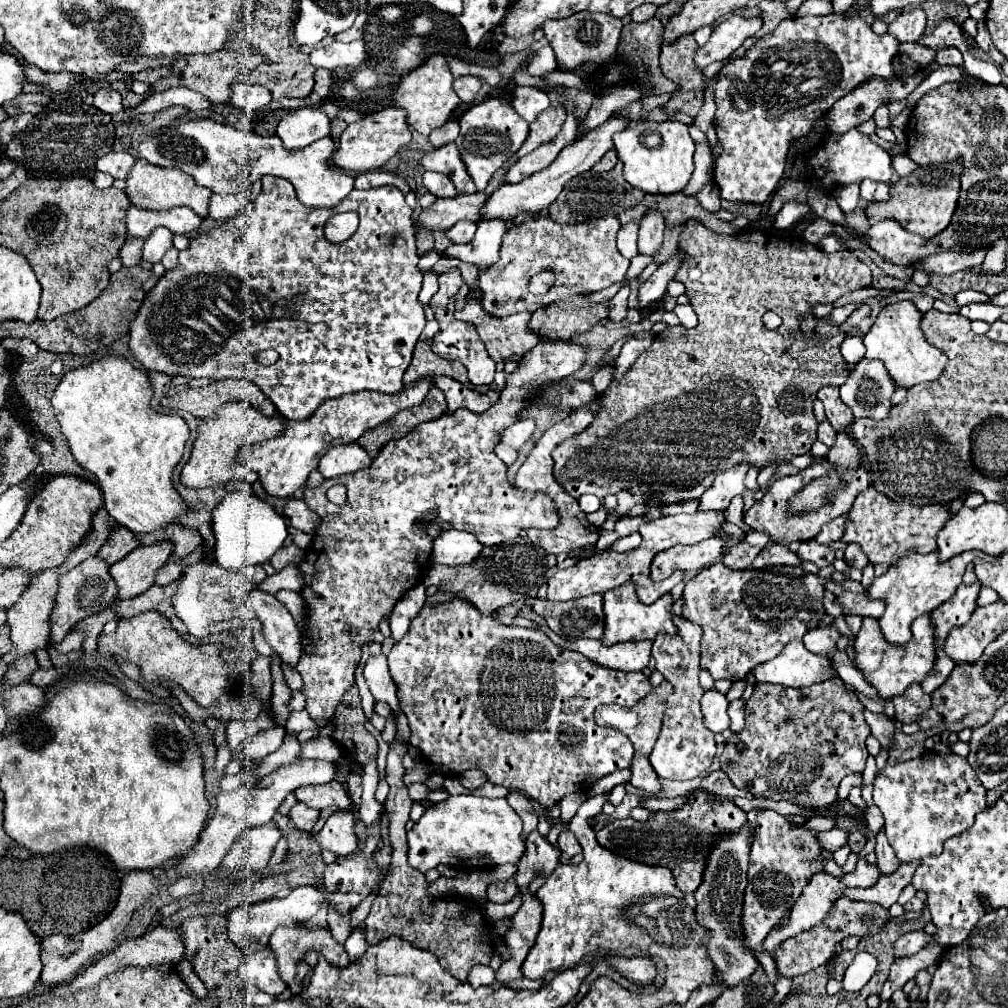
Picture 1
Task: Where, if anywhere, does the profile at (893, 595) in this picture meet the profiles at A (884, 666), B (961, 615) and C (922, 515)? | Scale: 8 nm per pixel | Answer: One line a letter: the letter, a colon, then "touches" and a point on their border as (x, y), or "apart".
A: touches (910, 631)
B: touches (946, 600)
C: touches (910, 552)

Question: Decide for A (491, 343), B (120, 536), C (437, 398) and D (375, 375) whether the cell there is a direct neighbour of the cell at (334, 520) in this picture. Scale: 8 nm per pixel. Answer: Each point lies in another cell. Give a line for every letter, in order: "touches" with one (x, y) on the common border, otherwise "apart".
A: touches (530, 350)
B: apart
C: touches (439, 415)
D: apart

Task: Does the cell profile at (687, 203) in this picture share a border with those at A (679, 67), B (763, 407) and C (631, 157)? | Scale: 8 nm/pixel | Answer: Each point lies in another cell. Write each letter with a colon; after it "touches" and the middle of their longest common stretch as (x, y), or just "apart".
A: apart
B: touches (689, 219)
C: touches (663, 194)

